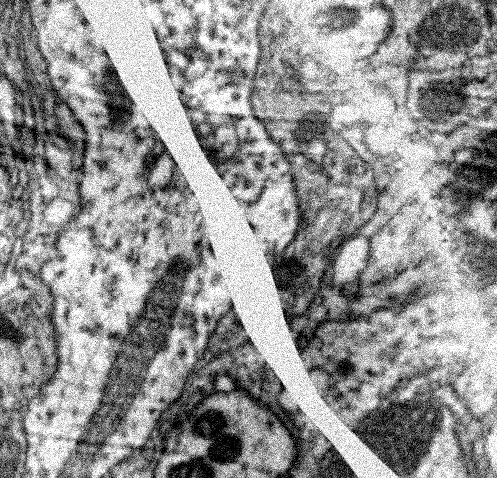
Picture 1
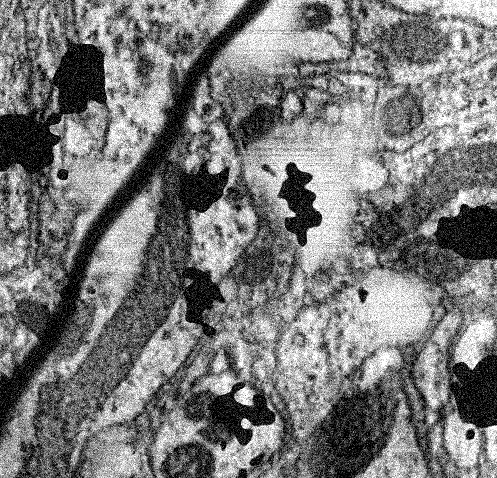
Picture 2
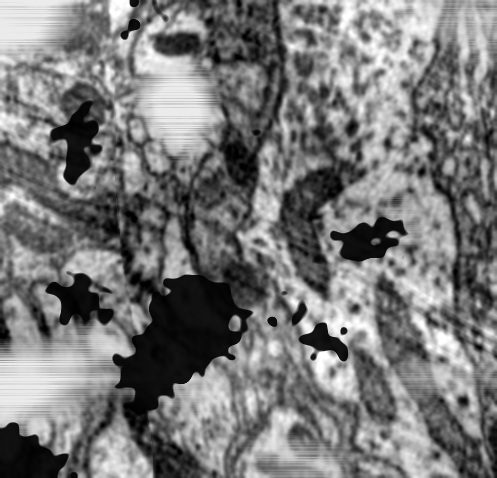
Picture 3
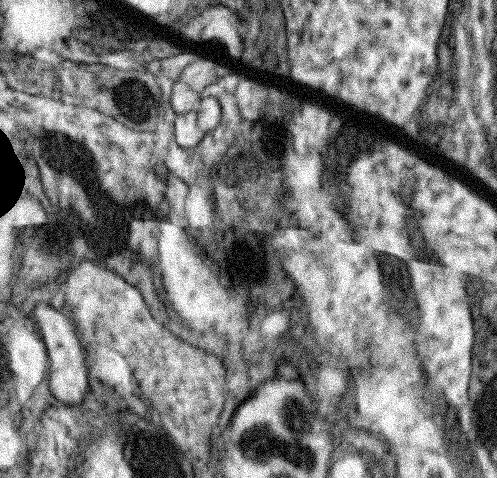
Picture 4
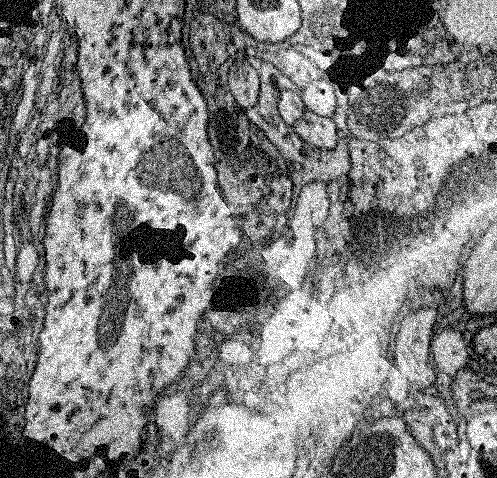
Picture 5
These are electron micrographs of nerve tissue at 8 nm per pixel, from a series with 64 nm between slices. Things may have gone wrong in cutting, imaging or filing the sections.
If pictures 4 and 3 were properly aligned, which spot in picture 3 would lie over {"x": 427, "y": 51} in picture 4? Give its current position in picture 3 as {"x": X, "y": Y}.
{"x": 428, "y": 36}

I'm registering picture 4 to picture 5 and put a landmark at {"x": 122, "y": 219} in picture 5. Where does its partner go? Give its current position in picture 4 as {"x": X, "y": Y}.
{"x": 406, "y": 178}

